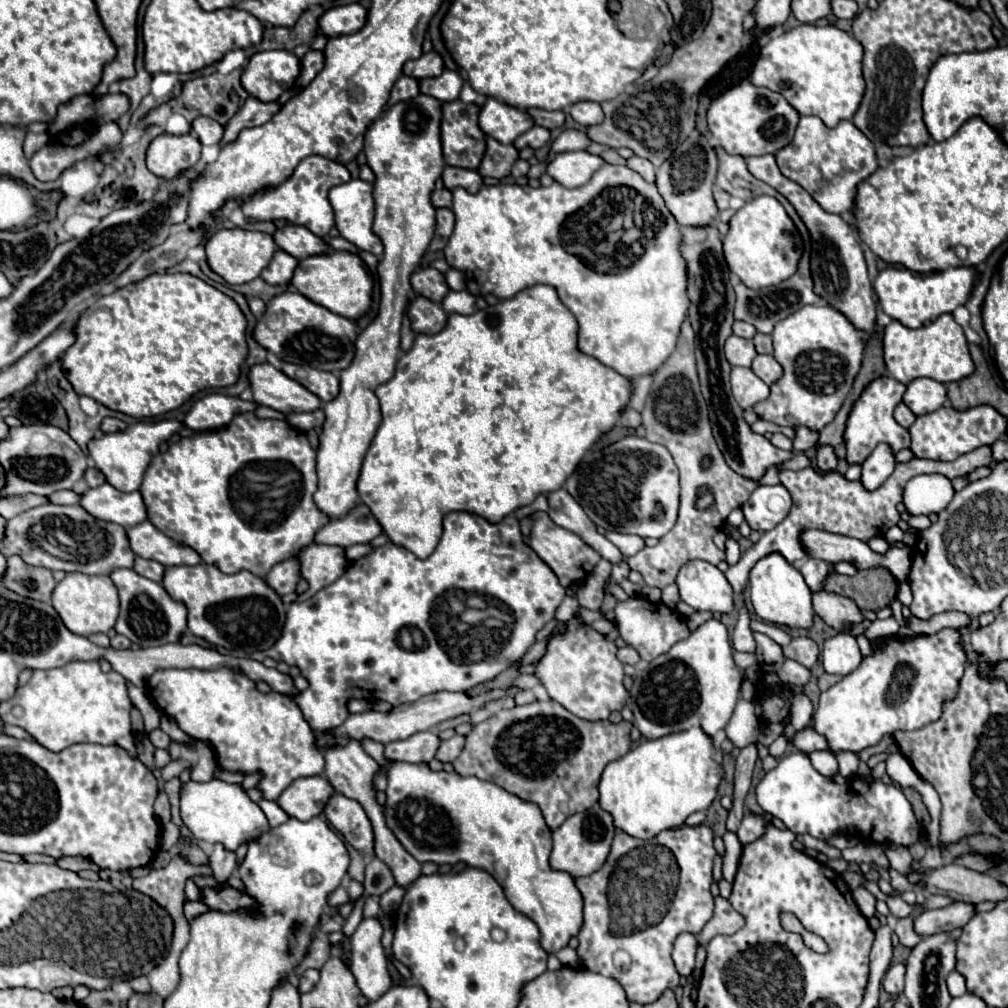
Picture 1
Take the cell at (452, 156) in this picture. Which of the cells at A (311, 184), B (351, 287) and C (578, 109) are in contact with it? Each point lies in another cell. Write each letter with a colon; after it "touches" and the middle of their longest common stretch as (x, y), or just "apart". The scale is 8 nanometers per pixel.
A: apart
B: apart
C: apart

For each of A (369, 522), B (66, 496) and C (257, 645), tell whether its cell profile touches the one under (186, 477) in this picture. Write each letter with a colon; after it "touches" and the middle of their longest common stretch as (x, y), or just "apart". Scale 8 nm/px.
A: touches (320, 529)
B: apart
C: touches (233, 573)

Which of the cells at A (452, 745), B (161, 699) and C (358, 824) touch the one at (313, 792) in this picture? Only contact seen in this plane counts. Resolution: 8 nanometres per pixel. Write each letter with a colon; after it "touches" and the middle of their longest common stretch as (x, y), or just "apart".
A: apart
B: touches (296, 779)
C: touches (328, 801)

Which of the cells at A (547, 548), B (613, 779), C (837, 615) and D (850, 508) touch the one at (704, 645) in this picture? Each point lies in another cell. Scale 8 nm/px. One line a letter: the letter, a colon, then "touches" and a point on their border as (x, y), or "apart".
A: apart
B: touches (681, 731)
C: apart
D: apart

